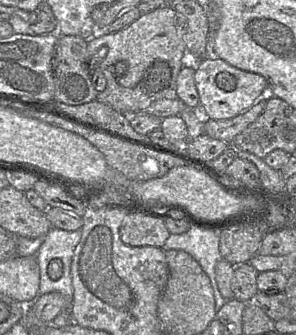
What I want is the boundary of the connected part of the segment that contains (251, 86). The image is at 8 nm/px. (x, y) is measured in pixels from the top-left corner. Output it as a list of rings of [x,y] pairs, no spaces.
[[[210,54],[195,64],[194,80],[199,95],[200,114],[205,119],[231,119],[251,108],[262,97],[265,97],[265,99],[268,100],[273,96],[271,92],[266,93],[268,82],[263,76],[231,66],[226,61],[214,56],[213,54]]]

